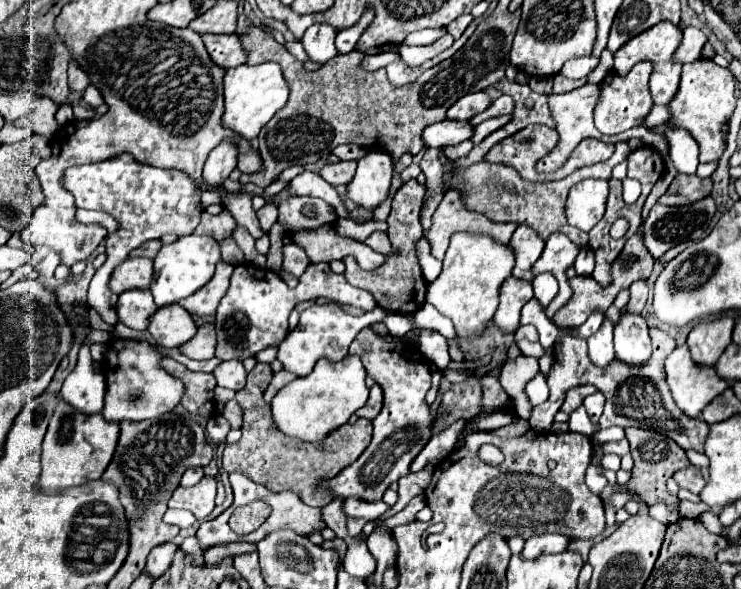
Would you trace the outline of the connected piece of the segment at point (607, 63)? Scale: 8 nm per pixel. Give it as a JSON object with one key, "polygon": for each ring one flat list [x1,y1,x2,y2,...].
{"polygon":[[604,49,598,66,587,75,588,82,597,84,613,69,613,55,608,49]]}

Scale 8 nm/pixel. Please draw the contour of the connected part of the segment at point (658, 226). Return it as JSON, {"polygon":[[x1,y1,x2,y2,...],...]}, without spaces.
{"polygon":[[706,197,706,199,696,201,692,205,686,205,686,207,666,207,666,205,656,203,652,207,650,215,646,217,644,225,642,225,644,245,650,251,650,255,654,259,658,259,660,255,664,255,668,249,672,249,678,243,696,241,696,239,704,237,708,227,710,227,710,223,712,223,712,219,714,219,714,213,716,213,716,205,714,205,712,197]]}

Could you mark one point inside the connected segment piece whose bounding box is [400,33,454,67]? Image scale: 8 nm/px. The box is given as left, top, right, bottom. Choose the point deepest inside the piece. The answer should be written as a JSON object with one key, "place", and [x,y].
{"place":[414,56]}

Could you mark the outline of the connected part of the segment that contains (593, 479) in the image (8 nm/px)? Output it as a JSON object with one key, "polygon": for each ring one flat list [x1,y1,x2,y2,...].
{"polygon":[[590,465,588,473,586,473,586,485,592,489,592,492,600,495,603,489,606,489,608,481,604,475,600,475,600,469,596,465]]}

